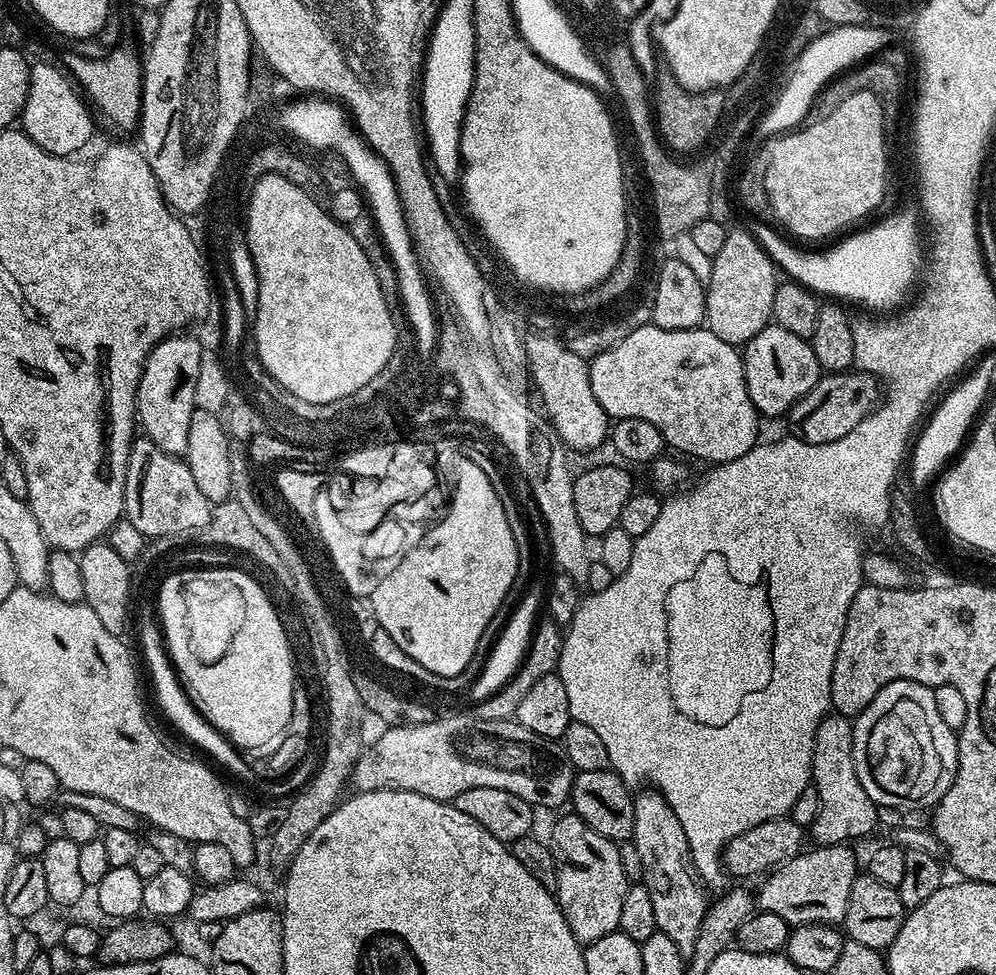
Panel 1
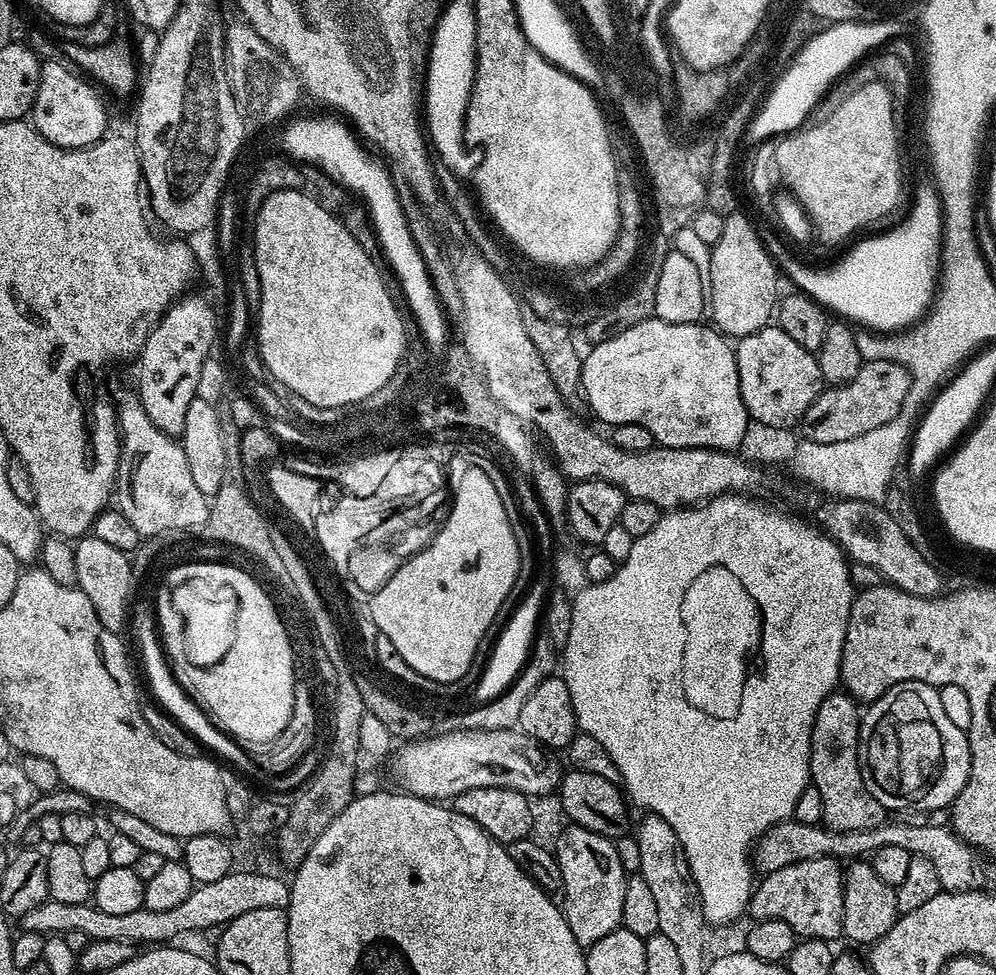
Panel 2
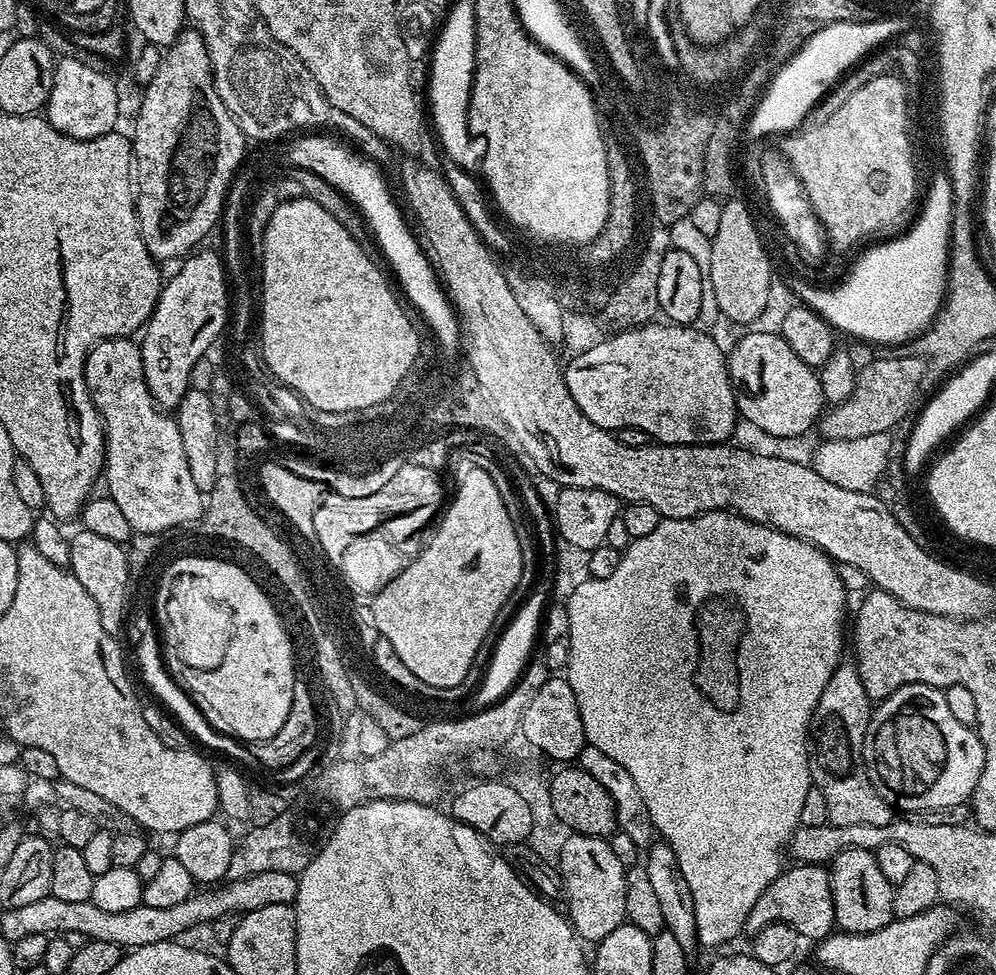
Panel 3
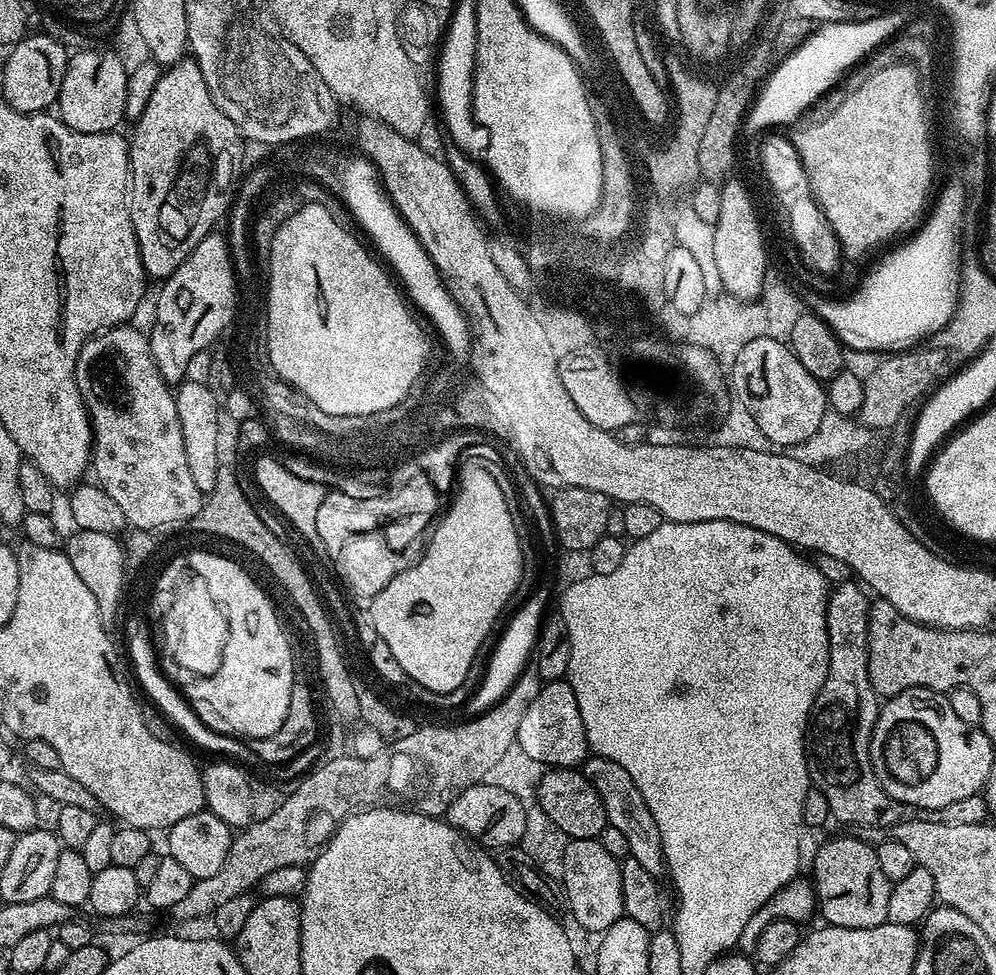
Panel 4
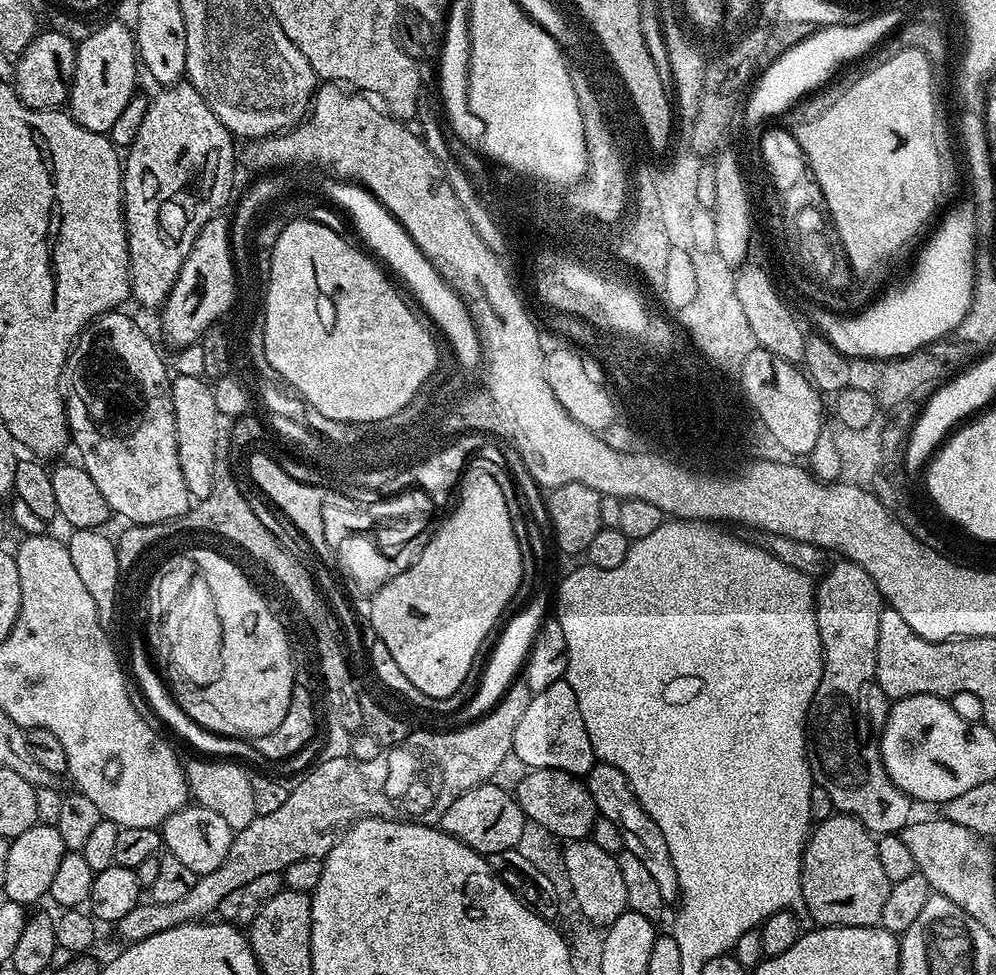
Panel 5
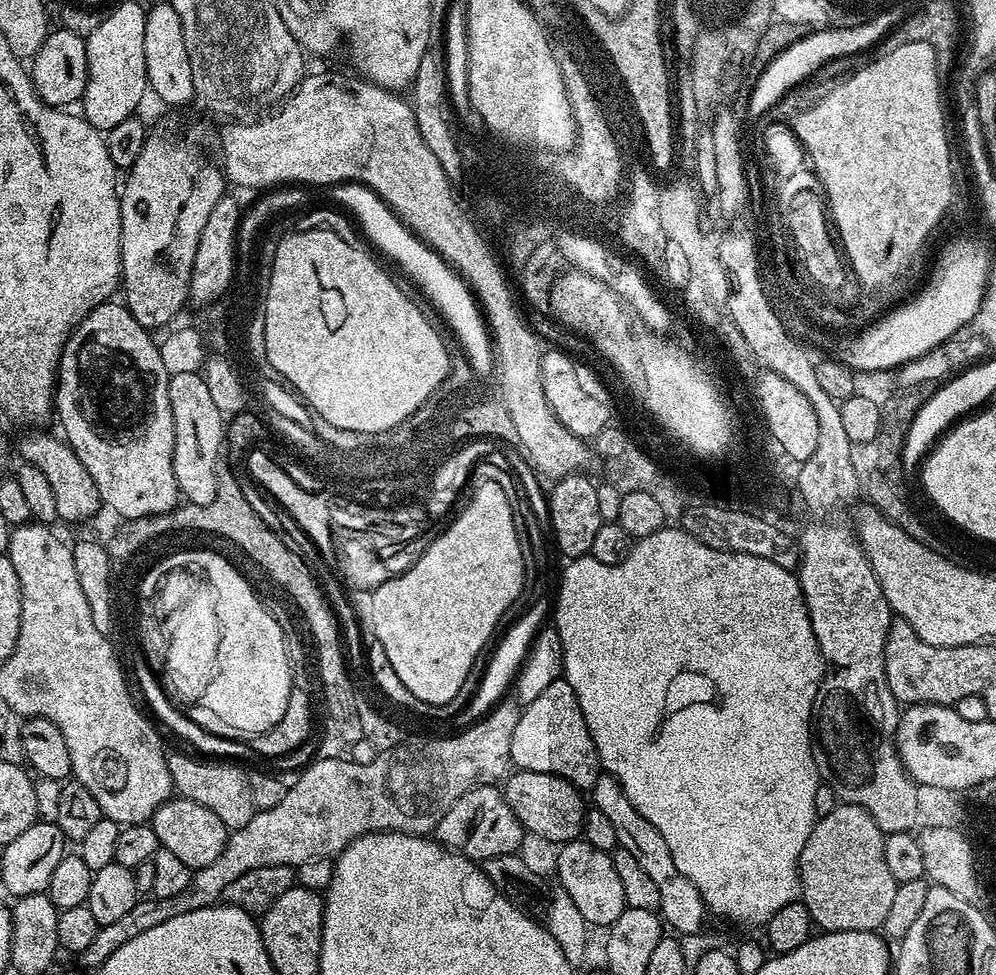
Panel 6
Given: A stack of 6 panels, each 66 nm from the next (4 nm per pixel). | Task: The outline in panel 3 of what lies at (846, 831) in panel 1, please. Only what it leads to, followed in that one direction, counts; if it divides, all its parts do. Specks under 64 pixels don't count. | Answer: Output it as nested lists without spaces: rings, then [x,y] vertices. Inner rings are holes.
[[[852,662],[840,663],[830,682],[826,682],[818,706],[814,706],[808,727],[808,765],[812,787],[822,790],[828,823],[833,826],[886,826],[894,818],[893,808],[874,790],[864,761],[864,735],[868,733],[873,707]]]

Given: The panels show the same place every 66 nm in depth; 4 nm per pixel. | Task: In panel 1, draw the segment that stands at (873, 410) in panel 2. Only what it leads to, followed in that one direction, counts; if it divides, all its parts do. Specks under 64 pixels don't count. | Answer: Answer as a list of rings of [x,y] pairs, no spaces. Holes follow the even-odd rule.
[[[860,372],[825,373],[819,382],[786,414],[791,433],[808,444],[822,445],[850,434],[873,411],[872,400],[879,399],[878,388]]]

